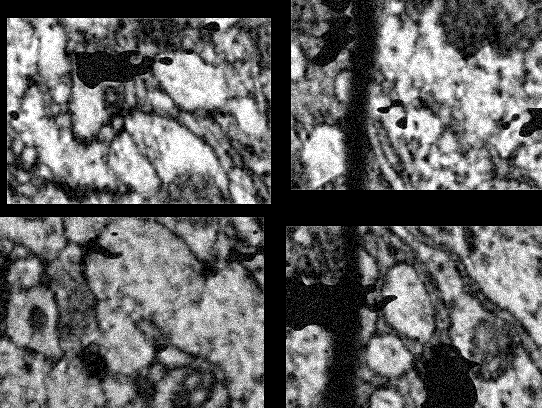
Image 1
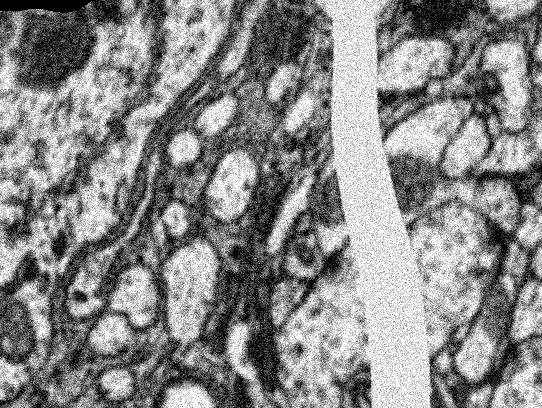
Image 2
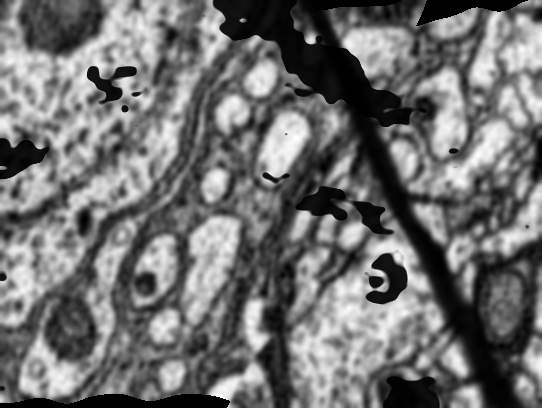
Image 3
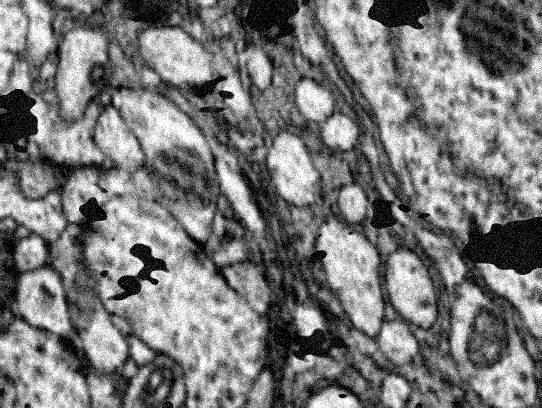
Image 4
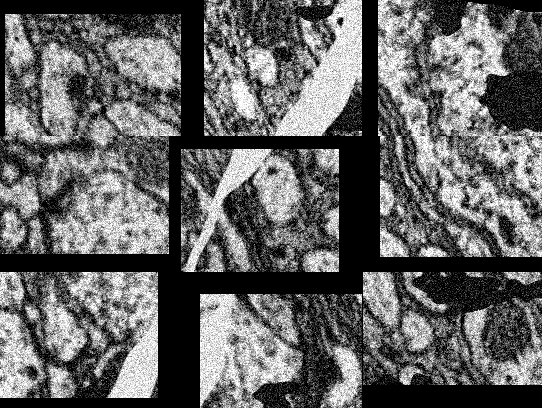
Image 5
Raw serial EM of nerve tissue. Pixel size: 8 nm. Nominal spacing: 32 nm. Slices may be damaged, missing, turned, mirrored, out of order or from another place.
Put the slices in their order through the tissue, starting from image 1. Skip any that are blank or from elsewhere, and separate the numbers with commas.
1, 4, 2, 5, 3

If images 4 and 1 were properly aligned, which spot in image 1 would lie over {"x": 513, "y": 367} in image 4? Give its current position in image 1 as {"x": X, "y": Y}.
{"x": 520, "y": 381}

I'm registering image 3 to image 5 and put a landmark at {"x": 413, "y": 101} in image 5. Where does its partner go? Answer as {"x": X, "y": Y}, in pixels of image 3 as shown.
{"x": 187, "y": 69}

